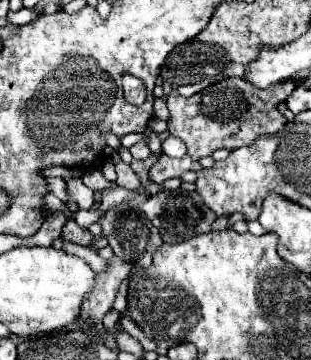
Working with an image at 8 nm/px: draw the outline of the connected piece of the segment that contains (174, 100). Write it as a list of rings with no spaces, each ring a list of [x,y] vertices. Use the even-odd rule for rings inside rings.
[[[225,78],[217,84],[207,86],[191,98],[183,98],[177,92],[167,96],[167,108],[171,112],[169,132],[179,136],[187,146],[187,154],[193,160],[213,154],[219,148],[235,150],[241,146],[253,144],[261,136],[273,136],[273,132],[281,132],[287,124],[285,116],[277,110],[281,102],[293,92],[293,82],[273,84],[271,88],[255,88],[247,84],[243,78]]]

